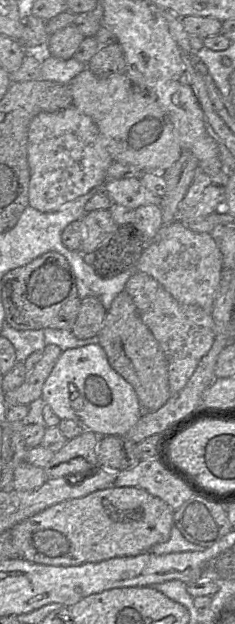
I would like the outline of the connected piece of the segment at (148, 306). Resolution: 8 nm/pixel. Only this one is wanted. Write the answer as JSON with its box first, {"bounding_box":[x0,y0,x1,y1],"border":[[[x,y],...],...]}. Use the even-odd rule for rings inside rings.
{"bounding_box":[124,272,216,394],"border":[[[135,272],[127,280],[124,291],[132,298],[142,322],[151,331],[164,354],[171,394],[179,392],[216,338],[211,311],[177,301],[157,280],[142,272]]]}

